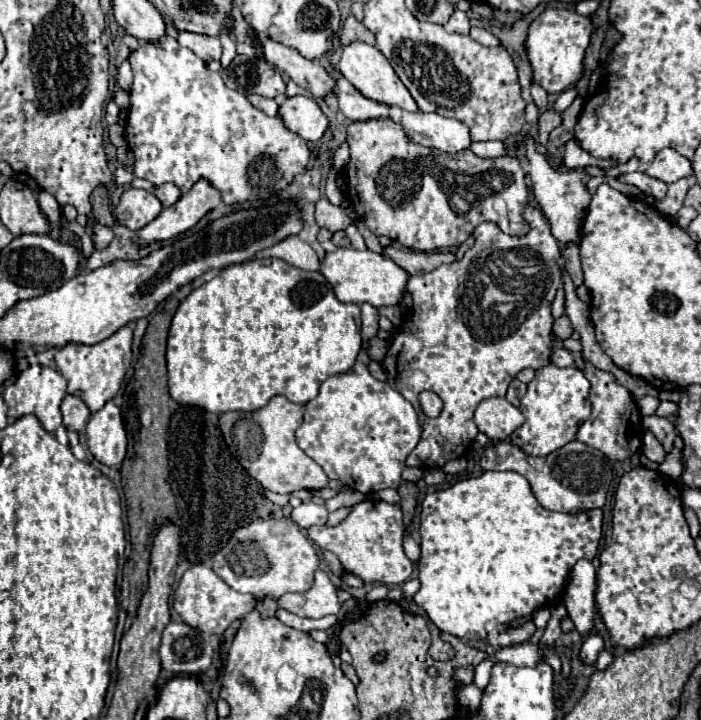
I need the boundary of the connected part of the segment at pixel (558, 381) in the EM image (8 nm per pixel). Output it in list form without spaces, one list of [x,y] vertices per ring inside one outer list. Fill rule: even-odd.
[[[547,364],[539,368],[535,378],[529,382],[527,394],[521,398],[519,406],[525,416],[525,424],[511,434],[511,442],[531,456],[547,456],[549,452],[571,442],[579,424],[591,414],[589,380],[583,376],[583,372],[577,366],[559,368],[559,372],[553,368],[557,366]]]

